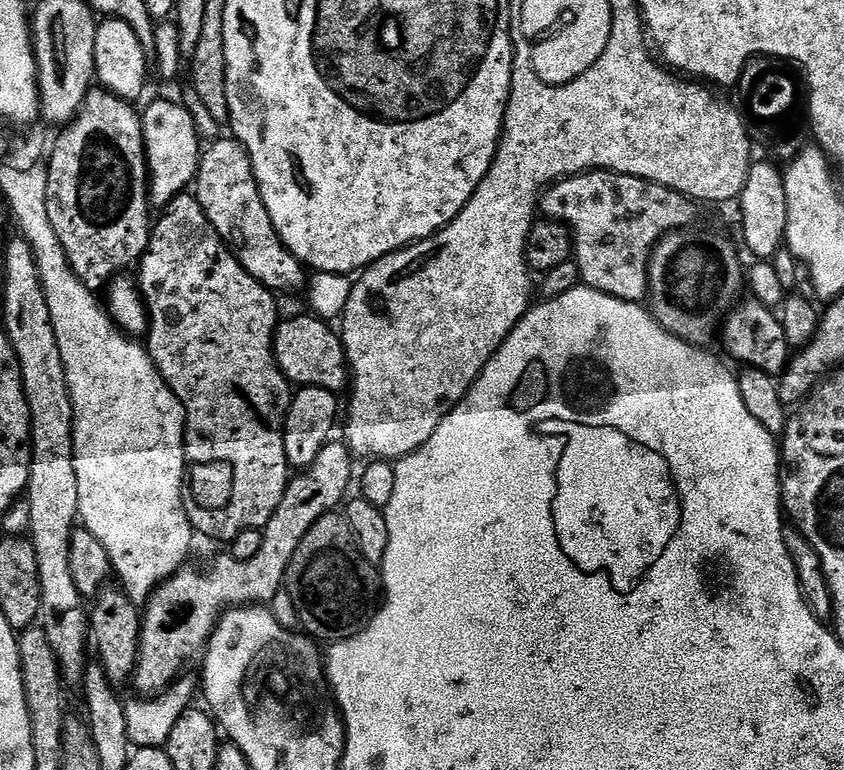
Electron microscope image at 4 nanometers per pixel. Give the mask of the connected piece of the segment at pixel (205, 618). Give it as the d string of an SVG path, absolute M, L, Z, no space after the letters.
M326 443L312 464L288 481L285 497L272 518L273 527L278 527L278 532L272 532L265 538L264 549L257 554L256 560L231 560L224 556L214 561L212 568L184 566L151 593L153 596L148 600L148 609L144 608L142 612L139 652L136 653L136 664L130 679L131 686L140 691L137 693L141 697L151 698L165 691L183 673L180 671L184 663L196 655L197 659L205 651L216 631L217 620L228 609L260 606L268 602L264 600L275 598L276 591L281 591L284 569L297 543L306 536L318 518L339 509L349 495L352 463L353 457L343 443Z

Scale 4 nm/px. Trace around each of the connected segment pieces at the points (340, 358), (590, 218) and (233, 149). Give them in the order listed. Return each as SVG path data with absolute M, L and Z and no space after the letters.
M307 314L308 316L298 316L296 318L292 318L290 320L283 319L278 326L276 326L274 331L274 337L273 337L273 354L275 358L275 363L278 365L278 368L280 369L281 373L285 375L287 380L296 386L301 387L308 387L308 386L318 386L320 388L324 388L326 390L331 391L335 394L342 393L341 391L344 389L344 391L347 389L348 381L350 378L350 370L347 366L347 356L344 353L344 345L341 343L339 335L332 329L332 331L327 327L329 326L323 319L320 319L319 317L316 317L312 314Z
M579 172L577 176L555 181L548 190L544 197L539 197L539 211L541 208L549 221L563 222L571 230L572 256L580 267L584 279L581 281L589 288L599 288L629 302L643 301L643 296L645 299L649 295L646 254L655 249L661 236L697 223L697 201L661 184L621 172Z
M234 138L220 140L201 153L194 181L194 195L201 213L215 235L226 243L245 270L273 292L290 290L306 282L303 265L281 243L261 200L260 189L253 177L248 152Z

